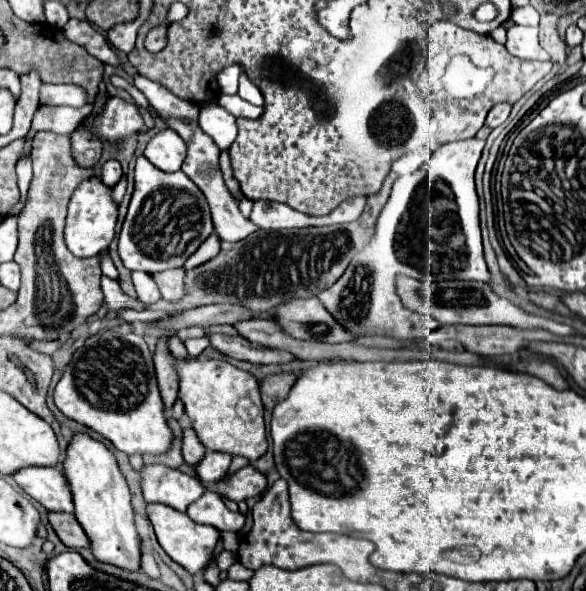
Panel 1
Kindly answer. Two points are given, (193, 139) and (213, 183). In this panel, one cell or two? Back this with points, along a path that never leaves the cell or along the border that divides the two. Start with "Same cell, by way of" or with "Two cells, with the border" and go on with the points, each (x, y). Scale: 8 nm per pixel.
Same cell, by way of (209, 152)

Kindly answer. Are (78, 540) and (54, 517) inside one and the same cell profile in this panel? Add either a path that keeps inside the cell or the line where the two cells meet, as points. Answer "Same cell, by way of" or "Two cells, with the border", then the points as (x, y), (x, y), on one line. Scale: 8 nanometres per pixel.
Same cell, by way of (71, 539)

